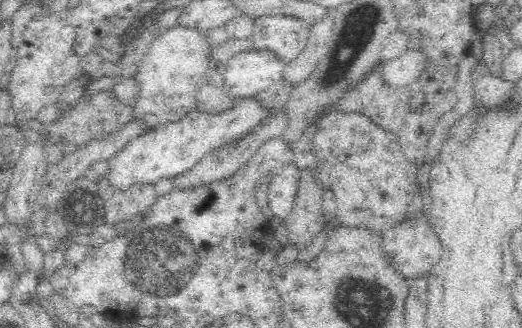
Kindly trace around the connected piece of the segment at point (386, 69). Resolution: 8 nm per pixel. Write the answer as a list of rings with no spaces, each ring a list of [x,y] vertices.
[[[408,50],[400,54],[396,60],[384,61],[374,70],[379,70],[382,80],[386,86],[398,88],[398,86],[409,86],[420,78],[421,72],[426,66],[427,58],[422,51]]]

